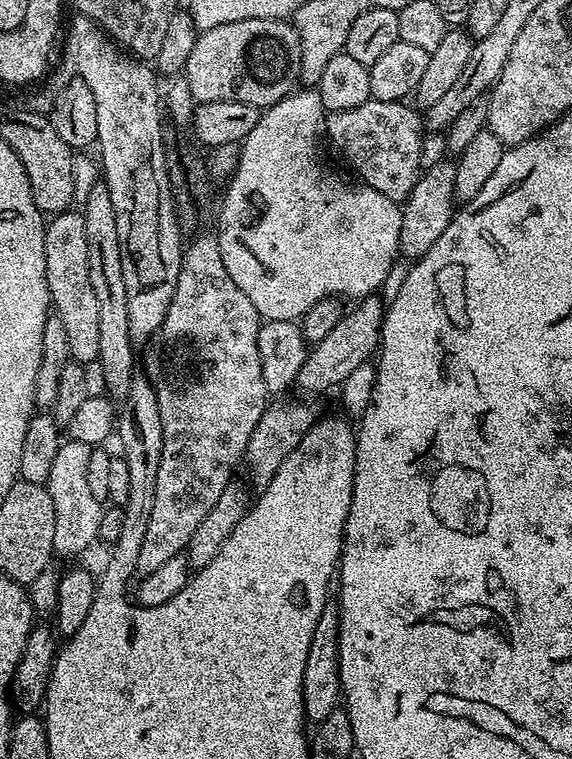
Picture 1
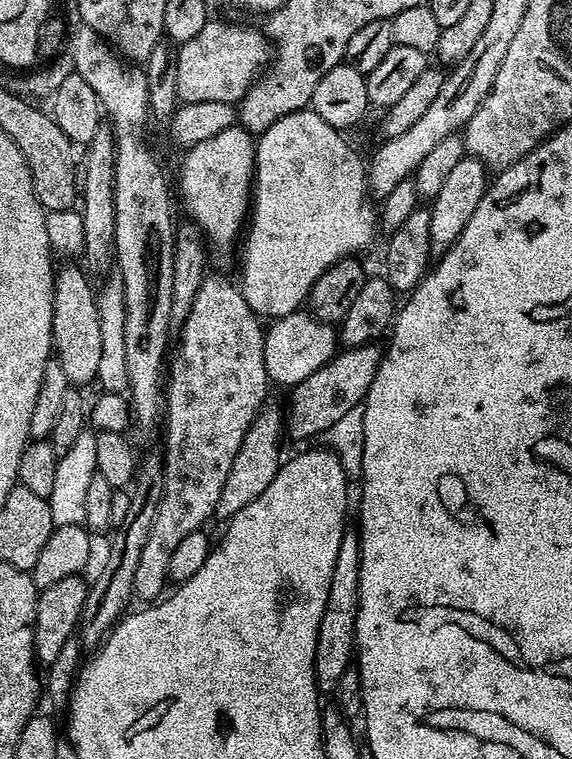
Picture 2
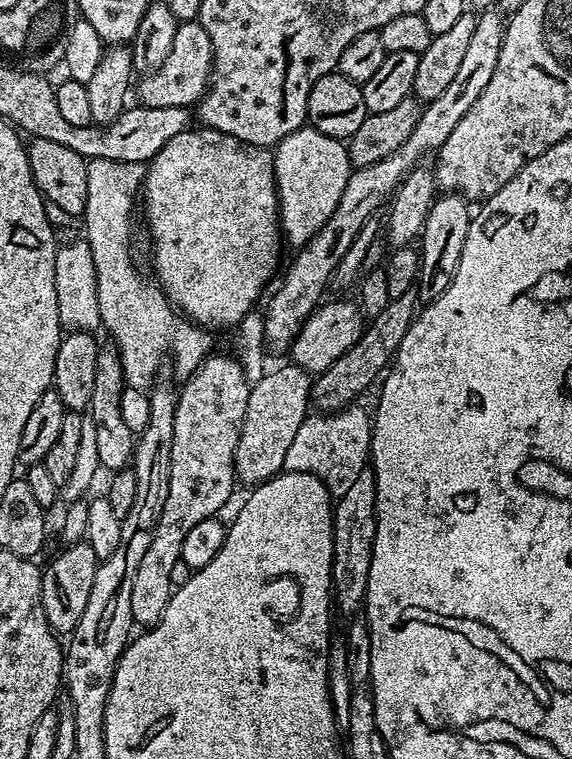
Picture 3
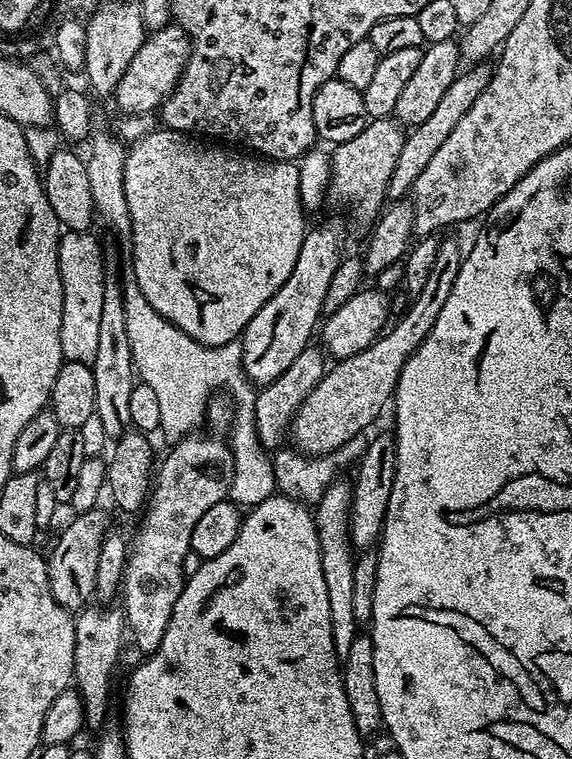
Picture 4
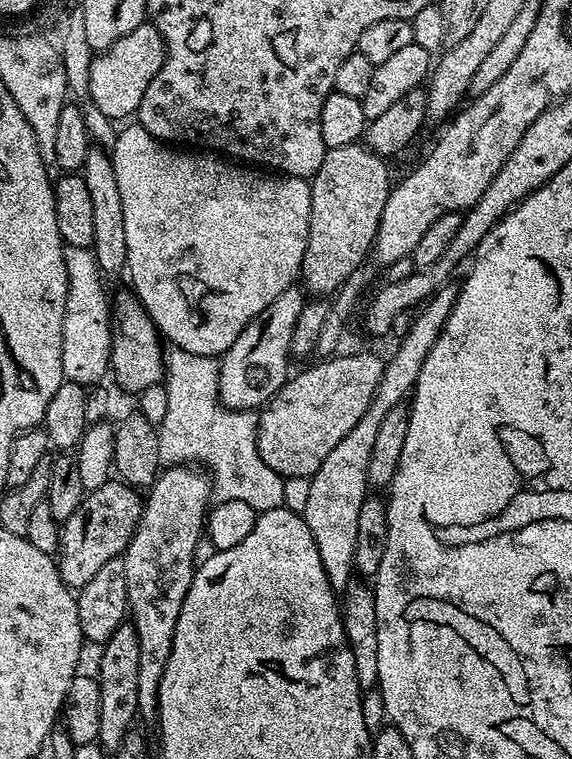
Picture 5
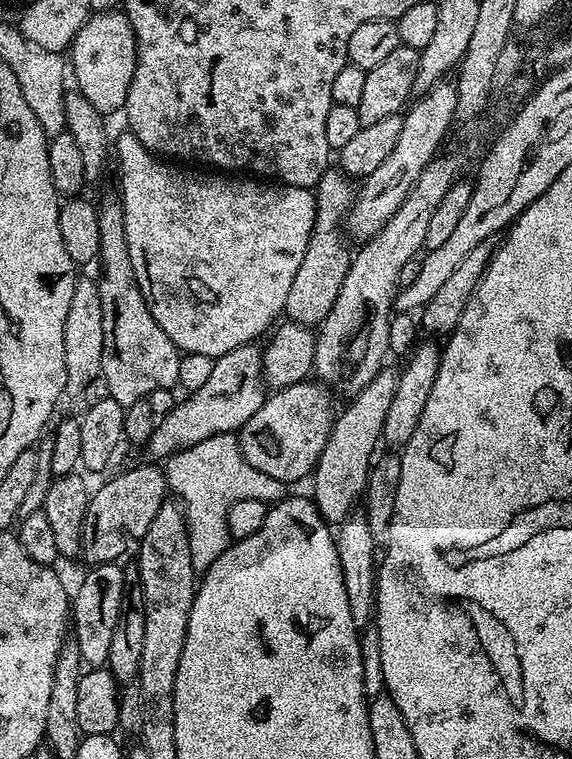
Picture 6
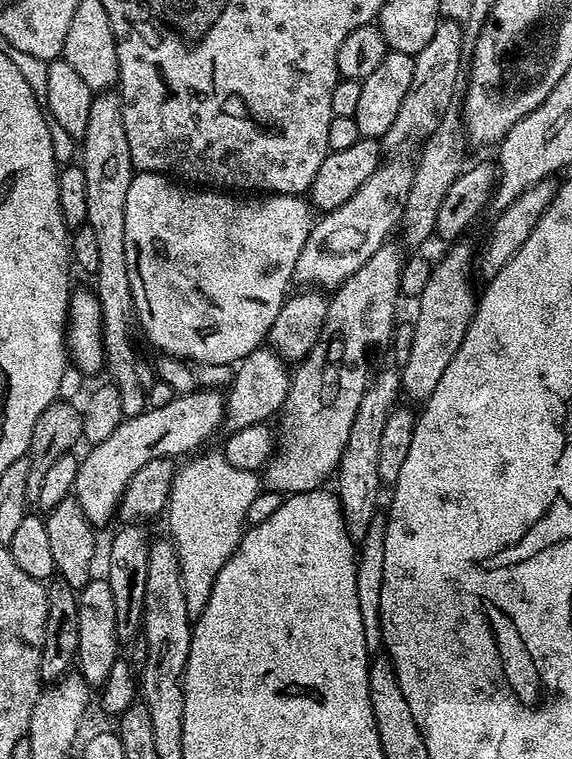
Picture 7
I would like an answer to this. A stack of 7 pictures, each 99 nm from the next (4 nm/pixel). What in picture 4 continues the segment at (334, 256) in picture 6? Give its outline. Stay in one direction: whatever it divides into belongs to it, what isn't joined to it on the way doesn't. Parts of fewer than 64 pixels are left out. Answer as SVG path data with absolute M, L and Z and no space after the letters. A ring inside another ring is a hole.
M369 119L362 134L354 134L350 142L342 142L331 149L332 177L326 193L336 204L352 204L352 212L365 226L379 217L386 204L390 174L398 163L406 132L395 119Z

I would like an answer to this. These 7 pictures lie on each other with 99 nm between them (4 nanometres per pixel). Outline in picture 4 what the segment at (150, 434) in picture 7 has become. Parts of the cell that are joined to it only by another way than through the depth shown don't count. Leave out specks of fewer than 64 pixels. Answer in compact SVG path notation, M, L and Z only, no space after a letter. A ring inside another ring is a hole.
M328 220L317 228L309 227L304 233L302 250L298 250L298 262L294 262L294 270L290 270L290 278L286 278L286 282L278 286L278 290L264 303L262 310L258 310L258 314L254 314L254 318L250 318L250 322L244 327L242 362L244 374L253 385L263 386L274 382L278 374L283 374L292 365L294 358L298 358L298 354L302 354L302 350L313 343L324 312L326 289L334 279L334 270L338 270L342 259L340 243L343 240L344 224L340 220Z

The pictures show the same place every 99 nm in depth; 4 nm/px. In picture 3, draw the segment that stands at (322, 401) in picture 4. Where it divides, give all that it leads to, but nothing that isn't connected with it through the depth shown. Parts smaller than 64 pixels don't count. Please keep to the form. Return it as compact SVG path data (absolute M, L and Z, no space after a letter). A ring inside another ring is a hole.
M459 194L437 195L436 201L430 206L430 214L426 214L424 231L418 237L420 268L414 287L421 301L427 302L438 298L438 294L442 294L446 286L450 286L454 270L458 270L458 258L462 258L462 246L466 246L466 234L472 221L468 208L469 201Z

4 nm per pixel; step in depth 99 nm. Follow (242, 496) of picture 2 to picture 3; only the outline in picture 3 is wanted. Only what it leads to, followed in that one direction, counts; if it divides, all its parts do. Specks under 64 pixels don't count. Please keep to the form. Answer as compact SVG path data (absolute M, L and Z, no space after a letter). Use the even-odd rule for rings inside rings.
M285 362L281 368L265 371L264 377L249 387L246 418L234 450L236 479L241 485L264 484L280 475L284 469L286 450L293 443L294 434L310 414L313 377L297 364Z

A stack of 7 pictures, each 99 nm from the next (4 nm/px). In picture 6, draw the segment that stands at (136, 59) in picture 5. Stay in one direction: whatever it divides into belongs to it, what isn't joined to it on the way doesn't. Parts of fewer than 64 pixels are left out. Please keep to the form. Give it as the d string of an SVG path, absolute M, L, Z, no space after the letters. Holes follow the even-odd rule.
M96 10L89 15L88 20L78 30L78 34L72 40L70 49L70 76L76 79L75 91L83 94L86 102L94 106L101 114L108 112L119 113L123 109L126 98L130 94L130 82L134 78L136 69L136 35L132 24L128 20L127 12L123 10Z

